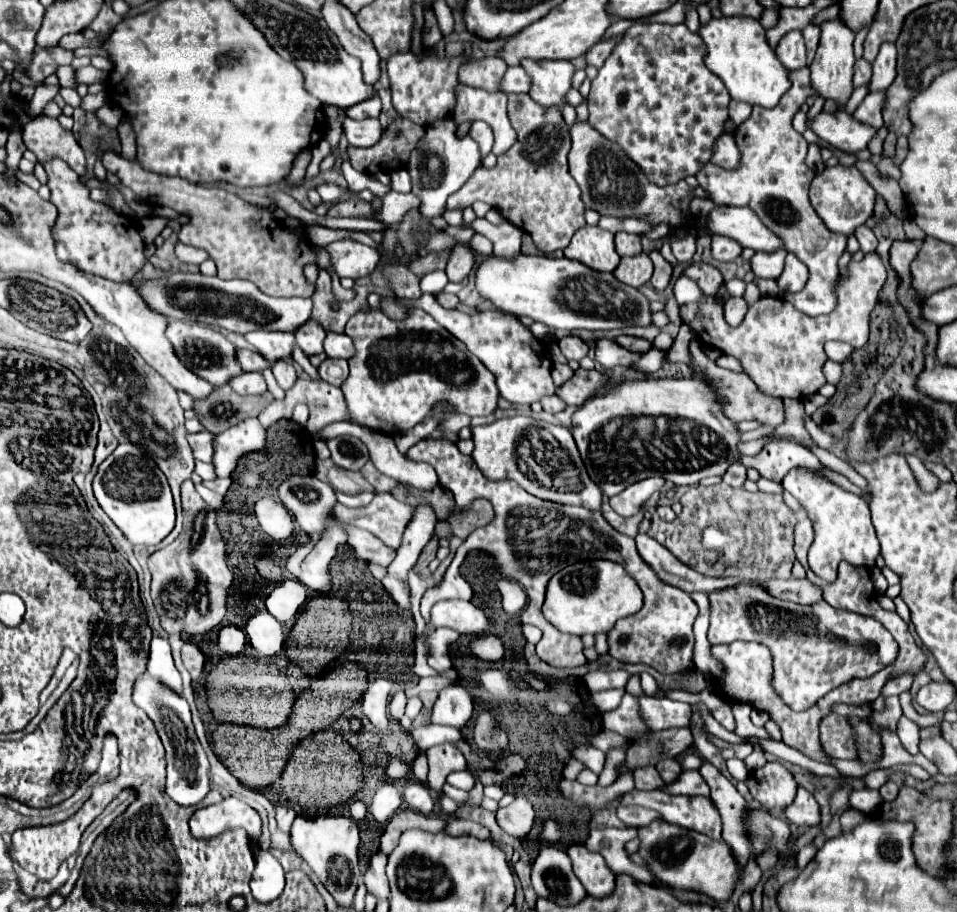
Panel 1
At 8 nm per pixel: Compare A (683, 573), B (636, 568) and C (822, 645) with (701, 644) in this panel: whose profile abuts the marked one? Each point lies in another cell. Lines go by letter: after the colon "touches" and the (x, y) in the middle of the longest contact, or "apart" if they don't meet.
A: touches (700, 591)
B: touches (692, 627)
C: touches (708, 621)

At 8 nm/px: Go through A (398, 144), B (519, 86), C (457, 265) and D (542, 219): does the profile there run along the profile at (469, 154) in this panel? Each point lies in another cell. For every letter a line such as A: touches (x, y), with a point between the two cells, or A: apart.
A: touches (416, 147)
B: apart
C: apart
D: touches (460, 187)

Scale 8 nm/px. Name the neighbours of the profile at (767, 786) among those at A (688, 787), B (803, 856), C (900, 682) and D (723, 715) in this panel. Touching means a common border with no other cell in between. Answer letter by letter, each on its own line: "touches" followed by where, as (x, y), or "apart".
A: apart
B: apart
C: apart
D: apart

